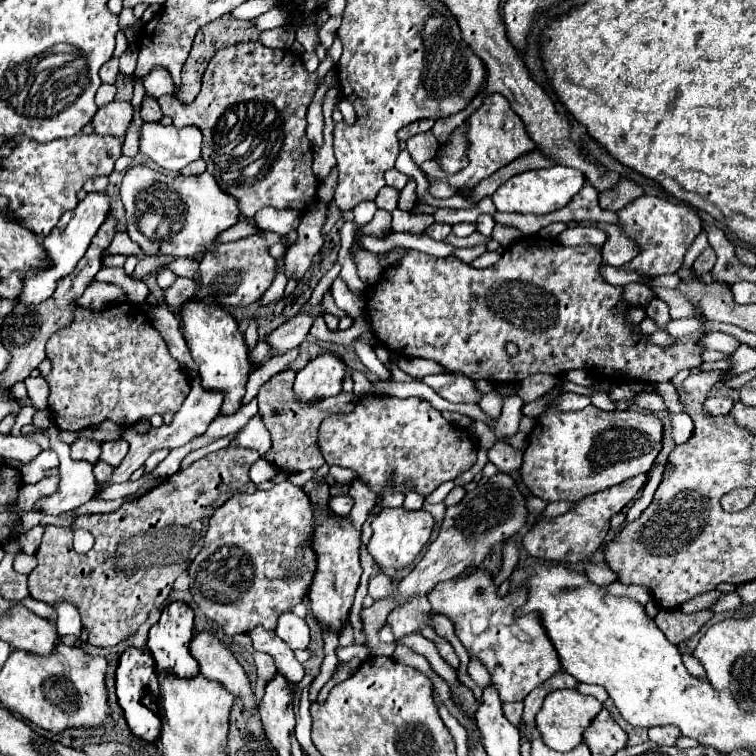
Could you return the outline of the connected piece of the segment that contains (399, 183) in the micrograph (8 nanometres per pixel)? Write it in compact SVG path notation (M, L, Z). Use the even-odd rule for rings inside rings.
M391 168L391 170L385 172L385 182L387 182L387 186L393 186L393 188L401 190L405 186L405 182L407 182L407 176L403 176L401 172L397 172L395 168Z

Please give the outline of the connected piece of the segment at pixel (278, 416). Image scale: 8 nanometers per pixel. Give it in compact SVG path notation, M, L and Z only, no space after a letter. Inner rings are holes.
M283 370L275 374L269 382L265 382L259 390L259 412L265 428L271 434L271 450L267 452L267 460L275 466L287 466L293 472L303 472L308 469L319 469L324 463L324 458L317 448L317 430L319 424L337 412L351 412L355 408L357 396L351 392L341 392L331 400L319 400L319 404L295 404L293 398L293 370Z

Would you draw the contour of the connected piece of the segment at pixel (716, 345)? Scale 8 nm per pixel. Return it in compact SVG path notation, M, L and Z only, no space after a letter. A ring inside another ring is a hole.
M707 332L703 334L703 350L719 350L723 354L731 354L733 352L733 336L731 334L723 334L723 332Z

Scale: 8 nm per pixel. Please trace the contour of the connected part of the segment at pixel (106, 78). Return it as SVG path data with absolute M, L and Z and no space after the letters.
M113 56L113 58L109 58L109 60L101 66L99 76L101 76L101 80L103 80L105 84L115 84L117 74L119 74L119 58Z

